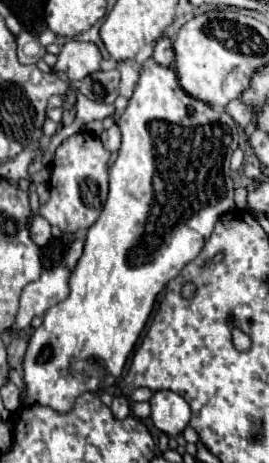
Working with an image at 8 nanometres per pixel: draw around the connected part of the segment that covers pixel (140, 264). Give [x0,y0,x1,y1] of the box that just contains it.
[21,57,239,413]

